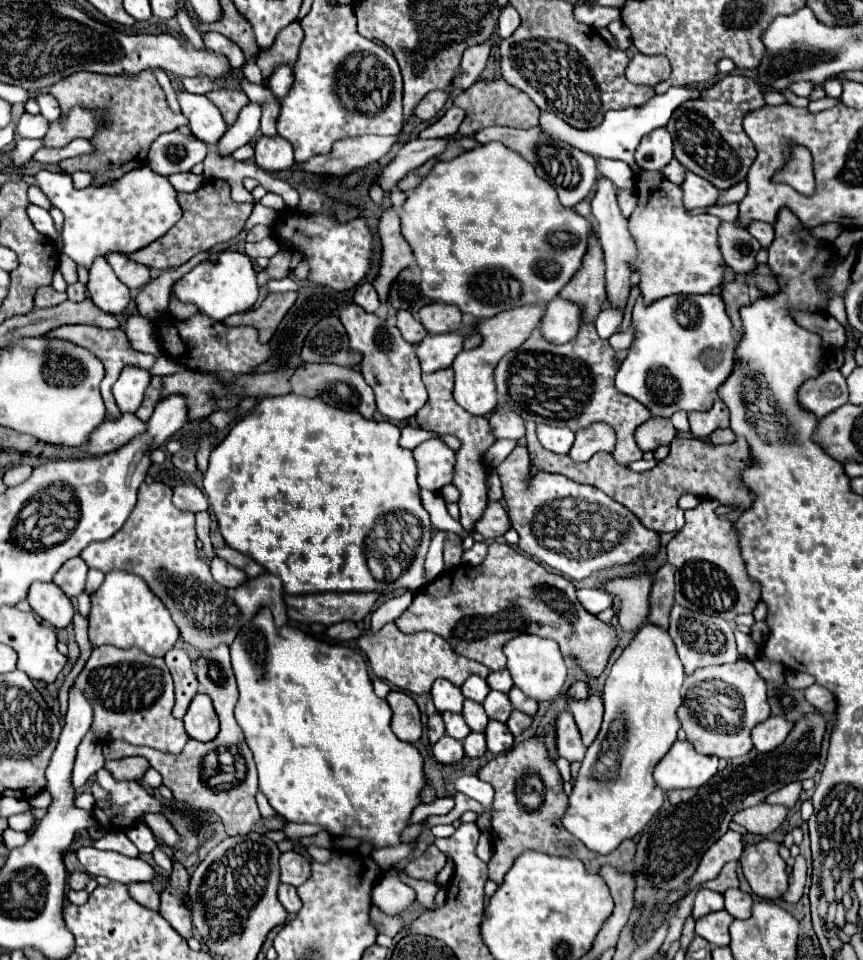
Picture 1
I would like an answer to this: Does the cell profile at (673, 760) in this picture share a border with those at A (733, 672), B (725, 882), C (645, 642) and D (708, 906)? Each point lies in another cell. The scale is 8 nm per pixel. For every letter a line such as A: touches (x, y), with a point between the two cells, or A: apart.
A: touches (701, 753)
B: apart
C: touches (654, 768)
D: apart

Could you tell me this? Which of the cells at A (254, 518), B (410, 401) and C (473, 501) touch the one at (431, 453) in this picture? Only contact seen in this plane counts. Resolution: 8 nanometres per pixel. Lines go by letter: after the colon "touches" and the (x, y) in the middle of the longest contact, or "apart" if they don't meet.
A: touches (417, 469)
B: apart
C: touches (453, 467)

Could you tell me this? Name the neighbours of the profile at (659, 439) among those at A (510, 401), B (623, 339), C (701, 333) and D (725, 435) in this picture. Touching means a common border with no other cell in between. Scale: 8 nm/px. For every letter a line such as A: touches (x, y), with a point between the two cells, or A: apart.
A: touches (633, 434)
B: apart
C: touches (661, 417)
D: apart

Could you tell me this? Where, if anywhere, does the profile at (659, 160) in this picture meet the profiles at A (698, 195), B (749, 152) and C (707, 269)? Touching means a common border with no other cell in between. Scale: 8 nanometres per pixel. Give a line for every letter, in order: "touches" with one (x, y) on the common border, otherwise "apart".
A: apart
B: touches (671, 140)
C: touches (651, 171)

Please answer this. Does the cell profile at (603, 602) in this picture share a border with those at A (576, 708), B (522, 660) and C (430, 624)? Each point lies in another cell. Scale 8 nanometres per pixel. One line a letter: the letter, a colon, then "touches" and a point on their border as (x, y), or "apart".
A: apart
B: apart
C: touches (581, 604)

